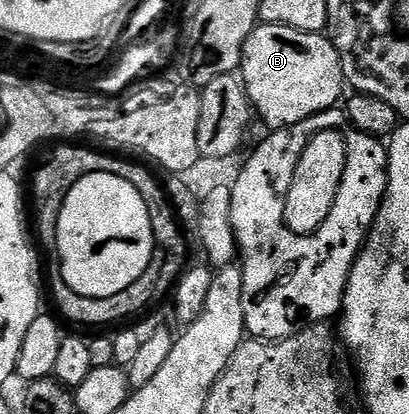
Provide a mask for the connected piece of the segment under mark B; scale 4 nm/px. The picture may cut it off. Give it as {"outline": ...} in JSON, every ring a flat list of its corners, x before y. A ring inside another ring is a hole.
{"outline":[[259,23,252,30,242,51,240,79,250,99,253,111,267,124,267,129,287,128,335,107,343,99,344,77,334,43,317,32,301,32,279,24]]}

